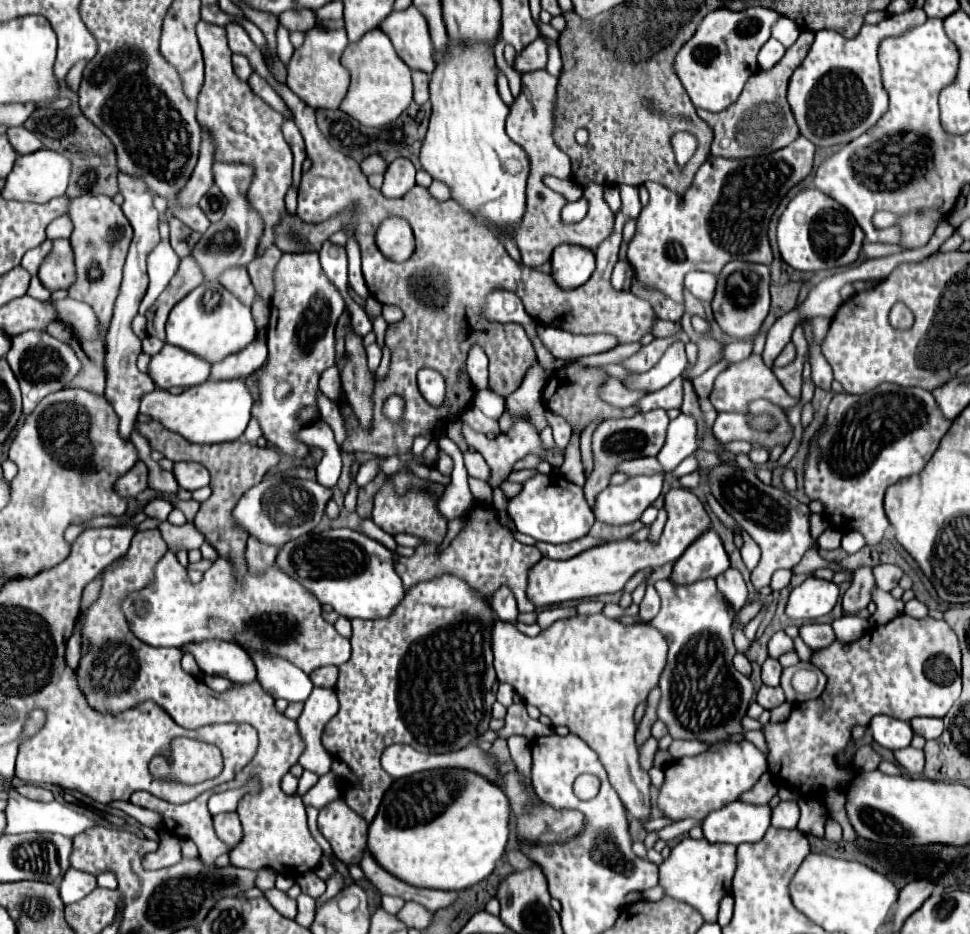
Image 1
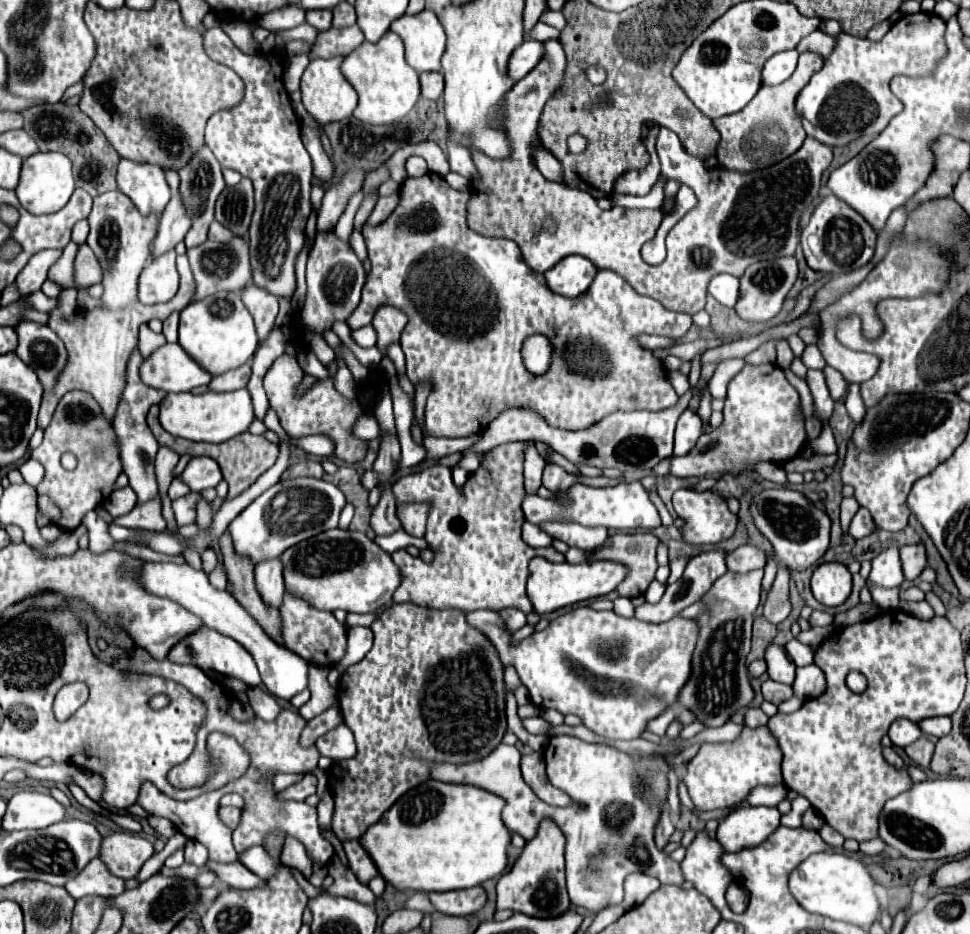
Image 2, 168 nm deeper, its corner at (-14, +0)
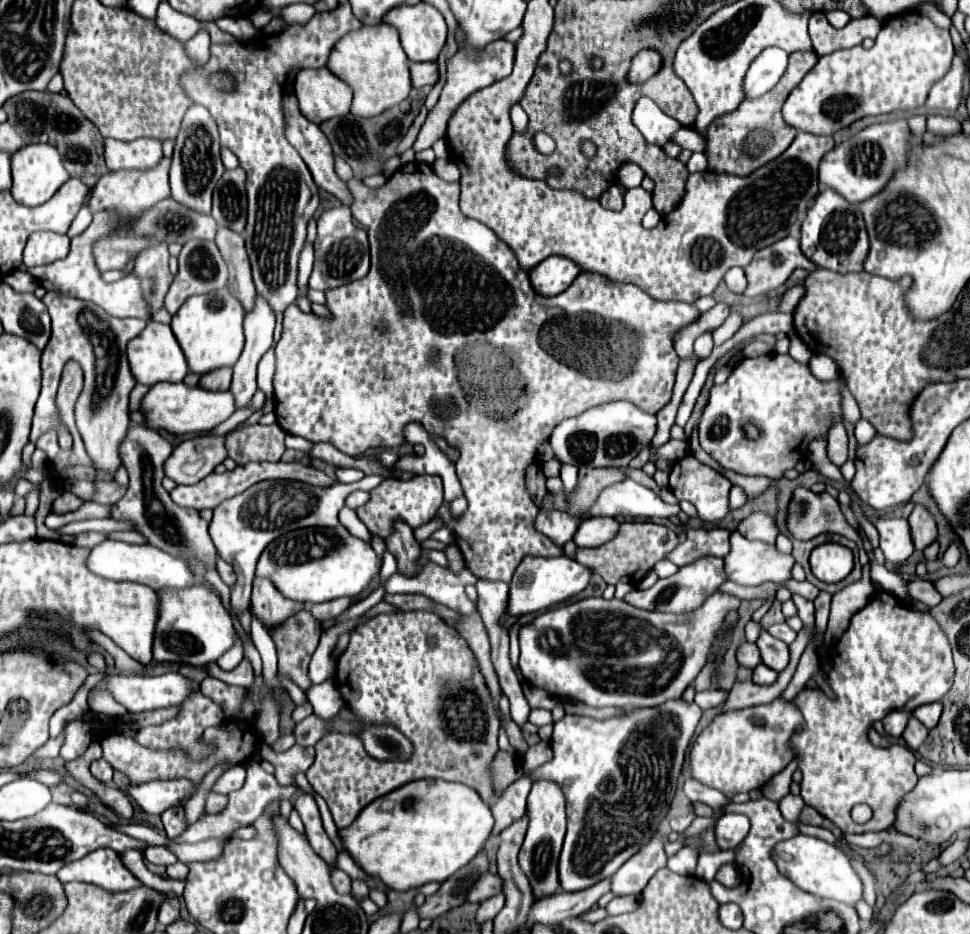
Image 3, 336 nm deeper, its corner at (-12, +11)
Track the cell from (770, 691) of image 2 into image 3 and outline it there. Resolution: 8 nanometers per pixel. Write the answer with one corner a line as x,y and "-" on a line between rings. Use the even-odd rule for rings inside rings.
759,664
757,668
753,668
753,682
755,684
773,684
775,678
777,678
777,672
767,668
765,664

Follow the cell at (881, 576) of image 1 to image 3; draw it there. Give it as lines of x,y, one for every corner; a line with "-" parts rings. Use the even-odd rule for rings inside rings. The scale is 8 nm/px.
917,504
909,516
909,524
911,524
911,536
913,536
913,544
915,550
923,550
927,548
935,538
937,538
937,524
933,514

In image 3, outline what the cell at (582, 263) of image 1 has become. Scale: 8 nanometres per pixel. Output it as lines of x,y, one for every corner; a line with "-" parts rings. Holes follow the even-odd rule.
549,256
541,264
537,264
533,270
529,270
531,286
539,296
557,296
575,280
575,276
581,270
571,264
571,260
565,260
561,256

